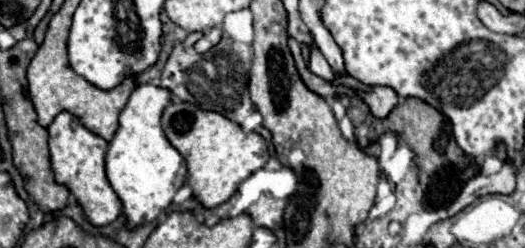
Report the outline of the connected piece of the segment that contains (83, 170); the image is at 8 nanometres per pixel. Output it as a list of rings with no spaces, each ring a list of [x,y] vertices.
[[[59,113],[53,123],[47,127],[49,131],[49,153],[51,153],[51,169],[55,173],[55,181],[71,191],[77,203],[83,207],[85,217],[91,225],[103,227],[115,221],[121,213],[121,203],[115,191],[111,189],[105,177],[105,153],[107,141],[87,131],[71,113]]]

